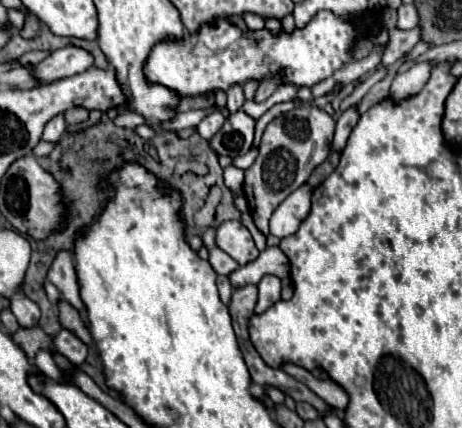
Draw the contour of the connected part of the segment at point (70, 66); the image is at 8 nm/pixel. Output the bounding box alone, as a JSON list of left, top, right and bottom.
[33,46,93,84]

